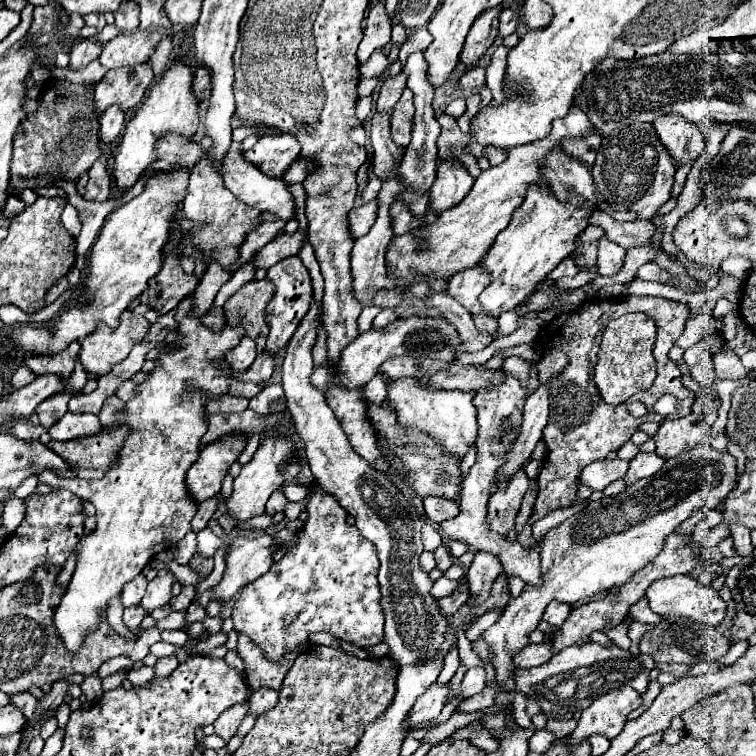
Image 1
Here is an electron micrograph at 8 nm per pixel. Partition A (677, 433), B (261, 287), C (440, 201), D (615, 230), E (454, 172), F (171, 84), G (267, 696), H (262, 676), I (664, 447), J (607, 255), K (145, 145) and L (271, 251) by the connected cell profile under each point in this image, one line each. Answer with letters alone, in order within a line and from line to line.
A I
B
C E
D
F K
G
H
J
L

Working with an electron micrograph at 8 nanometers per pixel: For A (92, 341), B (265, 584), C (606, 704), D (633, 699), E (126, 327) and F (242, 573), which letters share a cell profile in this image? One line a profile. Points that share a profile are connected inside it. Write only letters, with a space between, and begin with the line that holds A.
A E
B
C D
F

